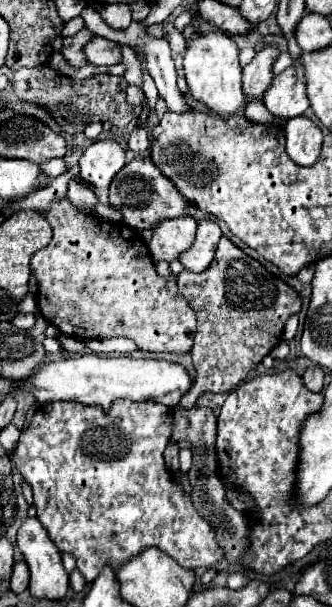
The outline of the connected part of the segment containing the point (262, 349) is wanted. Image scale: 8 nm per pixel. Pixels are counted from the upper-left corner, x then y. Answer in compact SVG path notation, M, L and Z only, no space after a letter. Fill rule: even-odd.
M221 237L215 259L203 273L183 269L177 285L197 315L197 333L191 351L197 381L177 405L183 409L191 409L203 391L229 393L239 387L283 339L285 321L301 309L299 295L287 283L245 255L227 237Z

